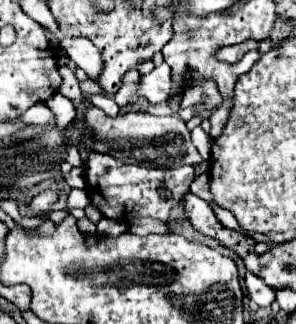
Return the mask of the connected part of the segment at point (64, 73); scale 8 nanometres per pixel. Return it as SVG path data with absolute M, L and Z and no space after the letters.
M64 66L64 68L60 68L60 76L62 76L62 80L64 80L62 86L60 86L60 94L66 96L66 98L70 98L70 100L74 102L74 106L82 104L82 92L80 92L76 74L74 74L68 66Z

